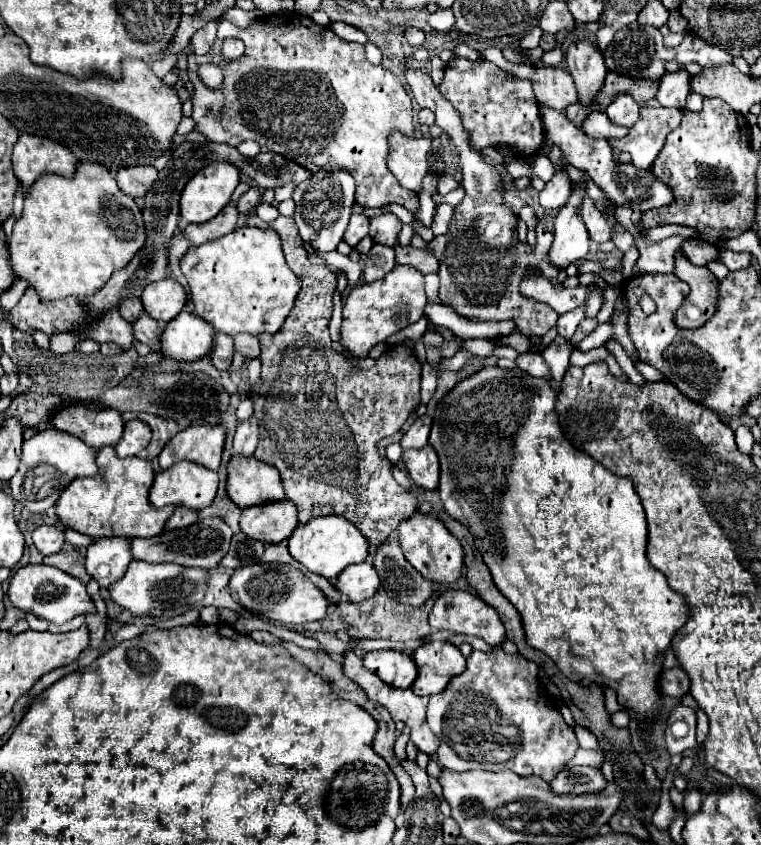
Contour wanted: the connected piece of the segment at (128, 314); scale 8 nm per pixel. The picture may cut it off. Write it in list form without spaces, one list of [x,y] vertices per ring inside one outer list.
[[[125,298],[125,302],[119,306],[119,312],[127,322],[135,322],[143,314],[143,304],[139,298]]]

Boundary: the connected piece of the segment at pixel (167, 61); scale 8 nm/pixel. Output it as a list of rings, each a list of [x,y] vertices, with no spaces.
[[[175,56],[157,59],[153,62],[153,72],[162,79],[165,75],[167,75],[167,72],[175,66],[175,64],[177,64],[177,58],[175,58]]]

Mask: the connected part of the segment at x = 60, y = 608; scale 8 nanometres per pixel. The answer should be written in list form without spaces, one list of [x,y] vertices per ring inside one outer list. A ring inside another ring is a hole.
[[[27,564],[27,566],[19,568],[15,572],[15,576],[11,578],[7,596],[13,602],[13,606],[17,606],[25,612],[31,612],[37,618],[43,618],[47,622],[55,622],[55,624],[63,624],[79,614],[97,612],[93,600],[89,598],[87,590],[85,590],[85,584],[81,580],[73,578],[71,574],[61,572],[59,568],[45,566],[45,564]]]

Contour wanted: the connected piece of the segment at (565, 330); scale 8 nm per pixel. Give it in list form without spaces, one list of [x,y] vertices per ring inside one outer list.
[[[575,308],[575,310],[571,310],[571,312],[561,314],[559,320],[557,320],[557,332],[559,332],[559,336],[571,338],[583,318],[585,318],[585,310],[583,310],[583,308]]]

